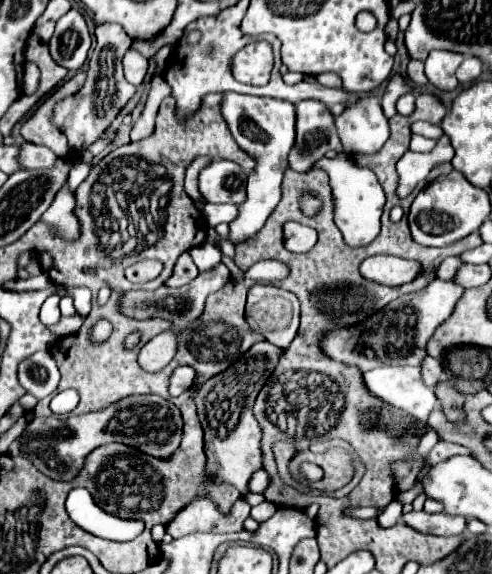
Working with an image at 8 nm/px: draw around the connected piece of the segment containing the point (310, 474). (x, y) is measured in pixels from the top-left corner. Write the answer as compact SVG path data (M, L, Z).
M303 463L301 466L301 471L308 482L316 482L323 476L322 469L312 463Z

